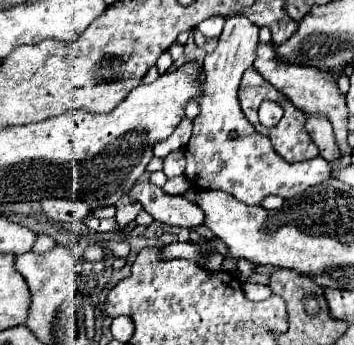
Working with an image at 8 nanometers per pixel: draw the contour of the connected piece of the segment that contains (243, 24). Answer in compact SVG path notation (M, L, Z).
M230 16L224 24L216 50L206 54L206 78L202 84L202 98L198 100L200 114L192 120L192 138L184 148L184 174L194 186L204 190L224 190L246 204L260 204L260 200L270 194L292 198L328 178L328 162L320 156L292 166L278 158L270 138L258 134L242 114L238 106L238 84L244 70L248 70L256 58L256 46L258 26L254 26L246 16Z

